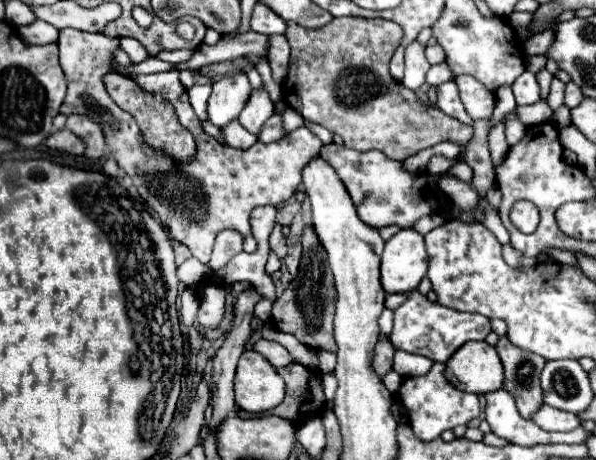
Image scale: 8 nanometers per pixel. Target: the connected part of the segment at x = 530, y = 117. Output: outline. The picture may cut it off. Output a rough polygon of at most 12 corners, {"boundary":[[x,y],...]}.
{"boundary":[[547,99],[529,107],[517,107],[525,125],[547,123],[553,109]]}

